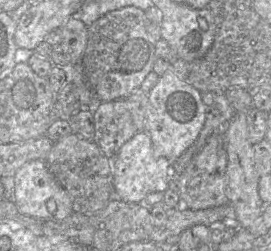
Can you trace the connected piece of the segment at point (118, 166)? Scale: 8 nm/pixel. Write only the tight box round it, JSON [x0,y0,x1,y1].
[111,131,173,204]

